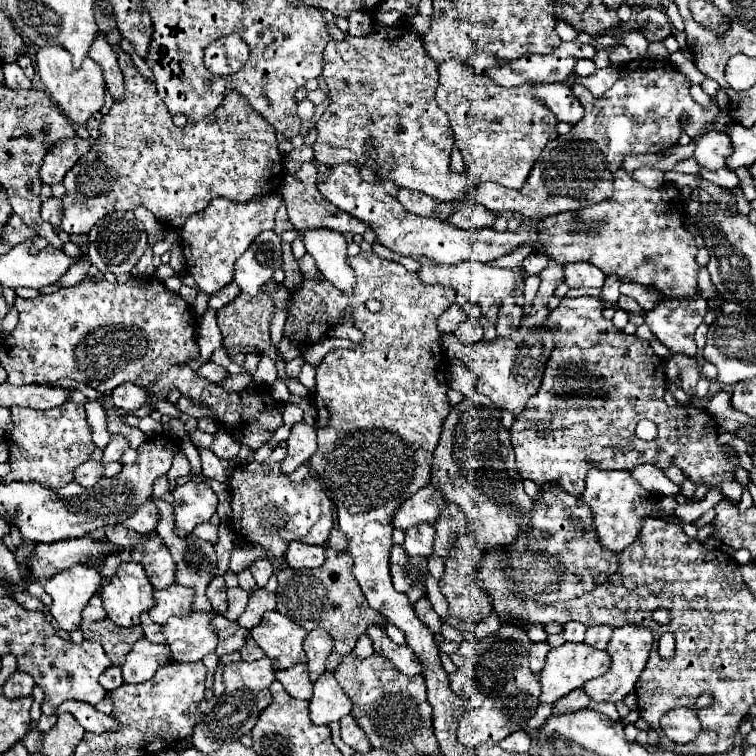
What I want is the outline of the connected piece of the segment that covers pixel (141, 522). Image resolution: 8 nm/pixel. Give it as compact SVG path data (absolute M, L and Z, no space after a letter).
M146 500L142 506L136 508L136 512L122 522L124 528L134 530L138 534L146 534L146 532L154 532L158 524L158 508L154 508L154 504L150 504L150 500Z

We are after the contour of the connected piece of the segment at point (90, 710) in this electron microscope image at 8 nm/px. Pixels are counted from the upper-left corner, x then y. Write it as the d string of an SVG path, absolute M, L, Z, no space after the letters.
M68 700L66 704L62 704L62 708L58 708L56 714L60 712L70 712L78 722L80 726L86 730L86 732L94 732L94 734L104 734L104 732L114 732L118 728L122 728L120 720L118 718L112 718L108 714L102 714L98 712L92 704L82 704L78 700Z

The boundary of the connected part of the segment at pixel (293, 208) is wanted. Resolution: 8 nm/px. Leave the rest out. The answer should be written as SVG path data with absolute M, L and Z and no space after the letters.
M304 162L302 168L296 174L290 174L290 176L284 178L280 192L284 196L284 202L286 202L286 208L288 208L288 220L292 222L294 230L298 234L304 234L308 230L328 228L328 230L336 230L336 232L342 232L342 234L346 234L346 232L364 234L368 230L366 224L362 224L360 220L354 220L354 216L346 216L346 212L342 212L340 208L334 208L334 204L324 200L324 196L316 188L316 176L318 176L316 166L310 164L310 162Z

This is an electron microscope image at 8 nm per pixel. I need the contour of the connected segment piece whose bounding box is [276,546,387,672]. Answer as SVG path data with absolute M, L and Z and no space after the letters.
M326 546L326 562L312 570L292 570L284 568L278 574L278 590L276 610L282 612L286 618L294 620L306 630L324 628L334 640L336 646L326 662L326 670L334 672L342 658L354 648L360 634L370 624L385 626L387 620L367 603L358 582L352 576L352 556L348 552L336 552Z

